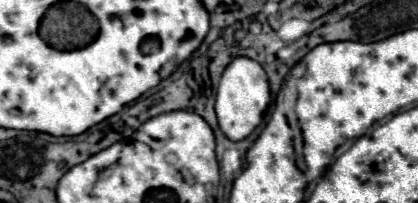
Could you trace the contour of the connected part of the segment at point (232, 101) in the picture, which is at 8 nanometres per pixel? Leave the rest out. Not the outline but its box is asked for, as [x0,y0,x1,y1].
[216,58,270,140]

